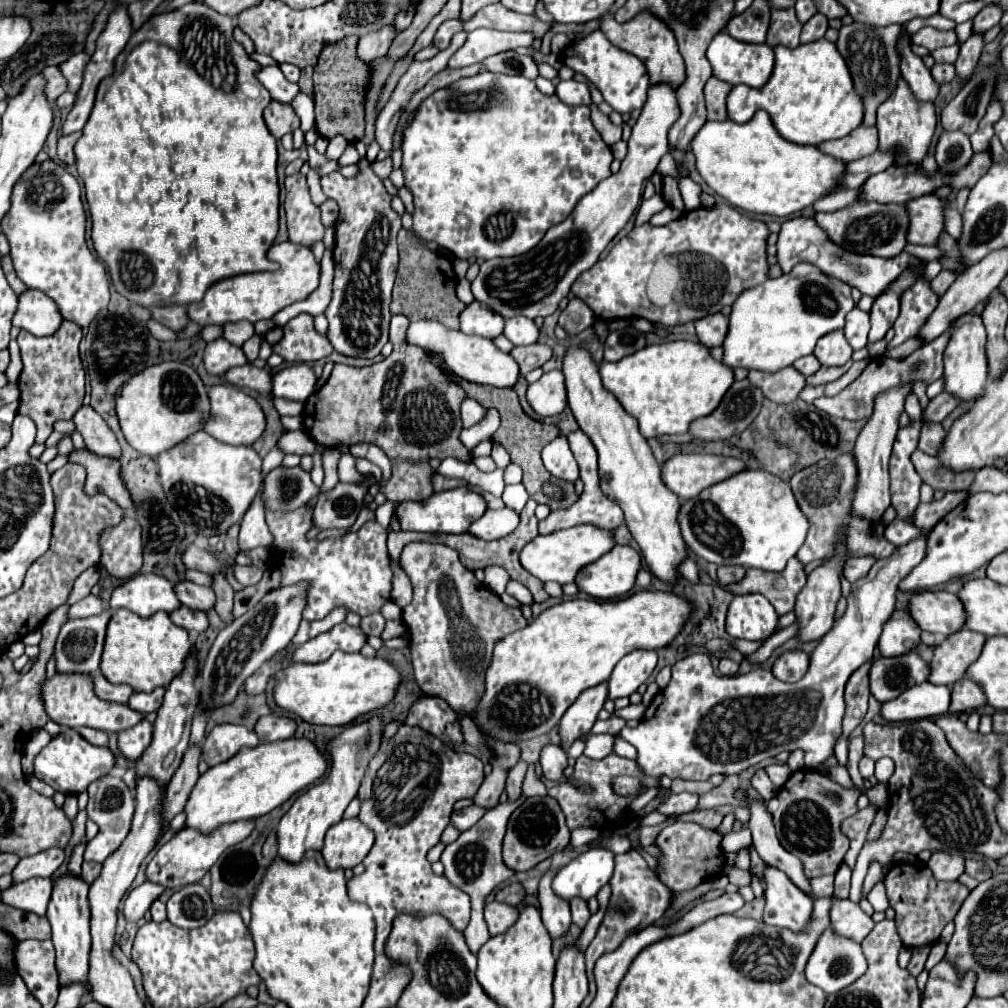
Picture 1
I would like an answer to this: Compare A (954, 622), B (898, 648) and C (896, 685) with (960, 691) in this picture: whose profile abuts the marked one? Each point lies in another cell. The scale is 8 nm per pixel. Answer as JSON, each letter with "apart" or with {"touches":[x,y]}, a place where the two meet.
{"A":"apart","B":"apart","C":"apart"}

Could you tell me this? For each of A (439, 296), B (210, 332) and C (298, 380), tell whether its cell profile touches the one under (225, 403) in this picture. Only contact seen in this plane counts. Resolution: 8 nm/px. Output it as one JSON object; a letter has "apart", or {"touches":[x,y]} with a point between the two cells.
{"A":"apart","B":"apart","C":"apart"}

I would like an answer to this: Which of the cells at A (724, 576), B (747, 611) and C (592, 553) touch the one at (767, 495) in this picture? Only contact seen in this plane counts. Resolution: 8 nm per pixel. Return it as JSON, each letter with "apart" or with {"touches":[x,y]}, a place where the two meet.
{"A":{"touches":[733,565]},"B":"apart","C":"apart"}

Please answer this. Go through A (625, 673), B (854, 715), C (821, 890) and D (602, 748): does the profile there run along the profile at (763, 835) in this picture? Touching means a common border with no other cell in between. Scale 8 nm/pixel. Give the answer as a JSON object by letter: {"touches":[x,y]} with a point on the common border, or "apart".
{"A":"apart","B":"apart","C":{"touches":[809,885]},"D":"apart"}

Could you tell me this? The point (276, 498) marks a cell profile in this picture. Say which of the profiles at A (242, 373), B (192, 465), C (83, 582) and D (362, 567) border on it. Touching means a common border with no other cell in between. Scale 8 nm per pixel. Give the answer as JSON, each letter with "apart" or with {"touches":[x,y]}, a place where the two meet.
{"A":"apart","B":{"touches":[261,485]},"C":"apart","D":{"touches":[286,512]}}

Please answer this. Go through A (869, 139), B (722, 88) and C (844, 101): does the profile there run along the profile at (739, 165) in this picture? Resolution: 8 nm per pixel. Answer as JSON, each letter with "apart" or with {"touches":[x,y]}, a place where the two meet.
{"A":{"touches":[830,155]},"B":{"touches":[717,120]},"C":{"touches":[774,128]}}

